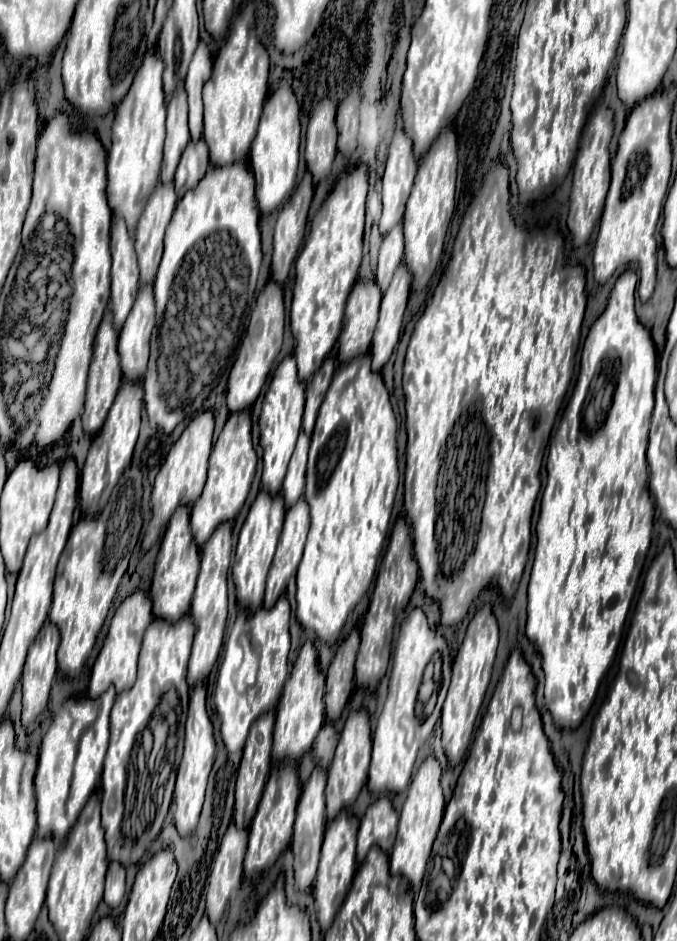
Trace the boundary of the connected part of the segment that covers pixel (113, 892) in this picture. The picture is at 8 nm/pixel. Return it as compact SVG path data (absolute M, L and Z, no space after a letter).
M120 863L108 865L106 873L106 891L104 891L104 901L108 907L118 907L126 895L126 871Z

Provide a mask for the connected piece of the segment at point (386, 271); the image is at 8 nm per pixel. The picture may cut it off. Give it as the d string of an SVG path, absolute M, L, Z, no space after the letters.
M396 225L392 233L388 233L382 241L380 255L378 255L378 271L376 271L376 283L382 291L388 289L394 271L404 259L404 235L402 235L402 225Z

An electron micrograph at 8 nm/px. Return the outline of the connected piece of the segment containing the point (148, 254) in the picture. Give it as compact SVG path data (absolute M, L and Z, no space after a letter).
M158 183L152 197L148 199L144 217L140 217L136 229L136 255L142 285L152 285L156 279L156 271L164 251L164 231L172 219L174 207L176 207L174 187Z

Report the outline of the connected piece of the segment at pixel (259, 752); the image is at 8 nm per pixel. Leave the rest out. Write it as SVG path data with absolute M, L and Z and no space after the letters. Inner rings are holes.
M268 713L268 717L260 717L260 721L252 725L252 737L248 737L248 745L244 747L242 763L238 769L238 781L236 781L236 807L234 807L234 825L238 829L248 829L256 815L256 809L258 809L258 803L260 803L260 797L270 773L272 729L274 729L274 715Z

